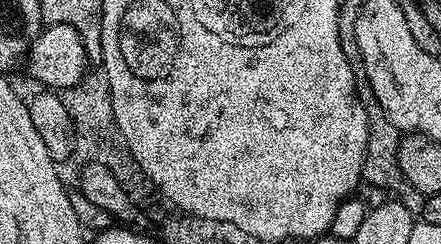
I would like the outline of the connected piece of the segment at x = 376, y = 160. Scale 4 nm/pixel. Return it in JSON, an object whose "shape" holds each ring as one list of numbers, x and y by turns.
{"shape":[[343,31,343,39,339,44,341,45,341,53,345,53,345,61,349,61,349,69,353,69,353,81,357,89,357,97,367,114,367,144,363,158,362,182,368,183,371,187,380,187,383,191,392,191,395,194,392,196,401,205,405,205,405,209,409,209,413,213,422,212,425,197,417,189,413,189,413,185,409,185,409,181,405,181,405,173,401,173,397,161,401,132,393,125,393,121,389,121,389,117,385,117,377,97,373,97,369,77,365,77,365,61,361,61,361,49,357,49,355,31]]}

